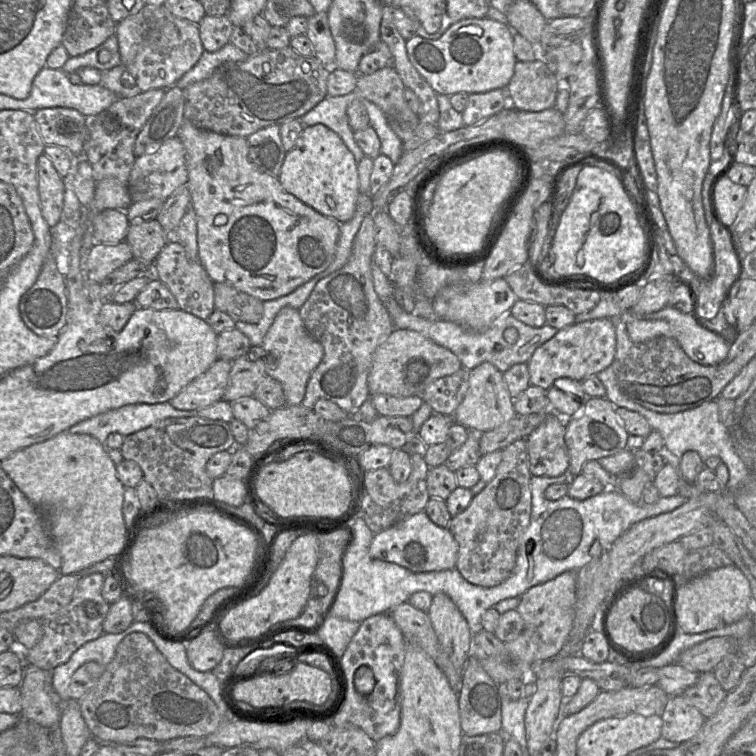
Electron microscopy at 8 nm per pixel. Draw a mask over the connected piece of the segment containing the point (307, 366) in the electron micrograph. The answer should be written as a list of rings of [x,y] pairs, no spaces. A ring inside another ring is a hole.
[[[284,307],[279,311],[264,337],[262,349],[265,352],[267,376],[281,384],[286,398],[286,406],[301,404],[309,378],[320,364],[324,349],[322,344],[306,330],[299,310],[292,307]]]

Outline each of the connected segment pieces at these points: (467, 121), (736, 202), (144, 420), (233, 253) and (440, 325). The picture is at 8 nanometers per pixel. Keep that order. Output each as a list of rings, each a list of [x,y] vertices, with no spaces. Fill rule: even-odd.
[[[507,87],[488,92],[471,93],[462,112],[464,125],[474,125],[510,106]]]
[[[728,173],[721,175],[714,187],[715,205],[721,220],[733,225],[743,206],[747,187],[732,182]]]
[[[170,402],[130,404],[101,413],[72,426],[71,434],[84,434],[97,439],[104,447],[109,434],[128,436],[167,418],[197,417],[199,410],[178,410]]]
[[[185,119],[177,136],[185,147],[191,207],[196,214],[198,261],[214,283],[225,283],[262,301],[286,296],[333,262],[340,224],[287,192],[278,177],[260,171],[249,159],[247,139],[196,127]]]
[[[392,295],[389,299],[382,300],[395,329],[408,329],[420,333],[434,343],[452,351],[461,361],[462,367],[472,370],[483,362],[493,364],[502,373],[518,363],[527,363],[534,351],[542,344],[556,335],[558,329],[545,324],[535,328],[517,320],[511,313],[501,314],[483,332],[473,332],[460,325],[441,319],[425,319],[405,312]],[[514,327],[519,333],[515,344],[509,344],[503,337],[504,330]]]

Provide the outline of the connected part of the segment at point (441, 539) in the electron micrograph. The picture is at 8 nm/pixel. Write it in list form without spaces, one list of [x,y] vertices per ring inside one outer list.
[[[422,511],[374,534],[368,552],[371,558],[395,563],[412,572],[442,571],[455,568],[458,543],[448,528],[436,525]]]

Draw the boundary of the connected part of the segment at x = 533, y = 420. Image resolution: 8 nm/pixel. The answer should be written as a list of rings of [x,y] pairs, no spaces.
[[[538,412],[527,415],[516,414],[508,422],[493,430],[482,433],[479,441],[479,451],[483,456],[496,450],[503,450],[506,446],[518,439],[526,437],[543,422],[547,412]]]

